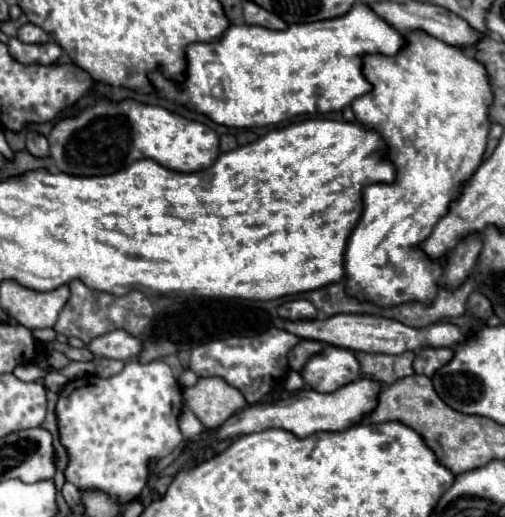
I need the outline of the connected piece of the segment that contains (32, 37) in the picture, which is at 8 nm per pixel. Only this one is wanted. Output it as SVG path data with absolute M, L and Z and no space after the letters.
M27 23L27 25L23 25L23 27L19 29L17 39L23 41L23 43L47 43L47 41L49 41L49 35L47 35L41 27Z

